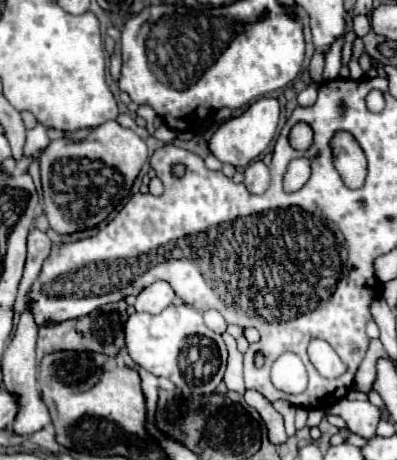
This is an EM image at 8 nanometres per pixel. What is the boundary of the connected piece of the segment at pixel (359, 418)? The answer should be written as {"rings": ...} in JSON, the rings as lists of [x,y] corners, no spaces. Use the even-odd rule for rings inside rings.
{"rings":[[[338,400],[328,408],[328,414],[342,416],[350,428],[350,432],[362,436],[362,438],[372,438],[376,434],[376,426],[380,422],[380,410],[372,406],[368,400]]]}

